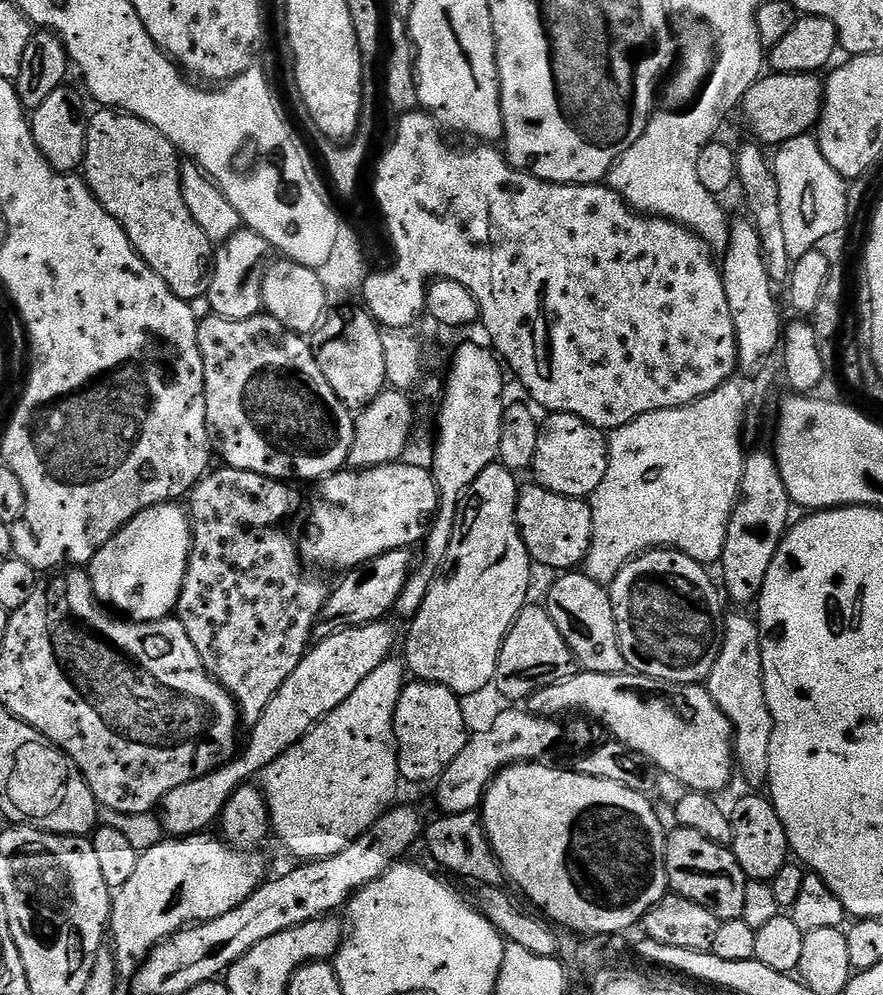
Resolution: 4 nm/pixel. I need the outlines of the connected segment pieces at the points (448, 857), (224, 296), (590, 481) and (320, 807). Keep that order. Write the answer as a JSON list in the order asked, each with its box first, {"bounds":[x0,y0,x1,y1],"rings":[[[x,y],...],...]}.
[{"bounds":[426,811,506,888],"rings":[[[474,811],[453,816],[441,815],[439,819],[427,825],[426,844],[428,840],[428,852],[445,868],[443,871],[465,876],[468,880],[477,880],[477,885],[485,888],[504,888],[506,884],[504,869],[500,867],[496,852],[488,840],[488,831],[484,829],[481,813]]]},{"bounds":[207,226,270,320],"rings":[[[243,226],[215,249],[212,281],[207,295],[210,298],[212,315],[231,320],[245,320],[261,315],[264,306],[262,278],[270,263],[268,252],[270,253],[270,246],[266,238]]]},{"bounds":[531,412,608,497],"rings":[[[553,412],[547,419],[541,423],[538,454],[531,467],[531,471],[536,472],[535,483],[554,494],[591,497],[592,492],[598,490],[602,478],[606,478],[608,441],[605,433],[574,414]]]},{"bounds":[258,658,406,862],"rings":[[[389,658],[384,660],[382,666],[378,666],[378,670],[374,670],[374,674],[368,675],[366,682],[362,682],[362,686],[358,686],[358,690],[354,690],[354,694],[350,694],[350,698],[346,698],[346,702],[342,702],[342,706],[338,706],[338,710],[326,714],[326,718],[319,720],[299,742],[294,746],[290,746],[290,750],[286,750],[286,754],[282,754],[282,758],[270,762],[270,766],[266,766],[266,770],[260,773],[258,784],[263,791],[264,801],[268,804],[268,816],[272,820],[271,831],[274,833],[274,836],[277,836],[288,847],[290,855],[297,856],[297,861],[311,862],[314,860],[324,860],[328,856],[333,856],[342,850],[346,850],[346,846],[350,846],[350,842],[357,840],[367,828],[371,828],[372,823],[379,816],[384,815],[389,808],[393,807],[395,800],[392,799],[396,796],[396,787],[401,787],[402,784],[400,771],[398,770],[398,758],[396,757],[394,714],[398,706],[398,698],[402,694],[405,683],[406,665],[403,659]]]}]

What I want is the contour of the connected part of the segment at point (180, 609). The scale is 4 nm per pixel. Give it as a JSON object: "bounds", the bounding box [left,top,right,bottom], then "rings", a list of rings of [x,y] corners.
{"bounds":[174,466,330,726],"rings":[[[220,466],[217,472],[212,470],[204,475],[186,500],[192,522],[192,549],[174,616],[186,626],[198,658],[202,658],[208,673],[230,693],[241,721],[248,726],[262,718],[262,710],[270,706],[270,698],[282,690],[282,682],[304,661],[330,595],[330,584],[308,576],[309,569],[302,563],[297,541],[284,533],[284,519],[296,508],[296,492],[292,488],[295,487],[283,480]]]}

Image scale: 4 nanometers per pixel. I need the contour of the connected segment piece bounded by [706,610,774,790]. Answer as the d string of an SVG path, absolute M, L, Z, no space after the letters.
M732 610L724 617L724 641L718 662L710 672L706 687L710 698L726 714L734 733L734 764L744 775L749 789L760 790L768 783L770 774L770 734L774 734L774 718L766 706L766 690L762 674L762 642L760 625L747 616L747 611Z

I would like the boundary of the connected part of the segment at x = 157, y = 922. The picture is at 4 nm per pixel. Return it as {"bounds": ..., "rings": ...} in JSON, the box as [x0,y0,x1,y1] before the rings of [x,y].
{"bounds":[110,834,269,977],"rings":[[[212,834],[165,838],[158,846],[141,852],[134,874],[127,880],[126,886],[115,889],[112,897],[110,947],[116,956],[117,977],[135,976],[152,949],[175,932],[191,928],[193,924],[205,924],[208,920],[222,918],[222,914],[230,914],[234,906],[242,906],[242,902],[246,902],[246,898],[250,898],[269,875],[268,864],[260,854],[256,850],[233,848],[223,839],[215,840]]]}

